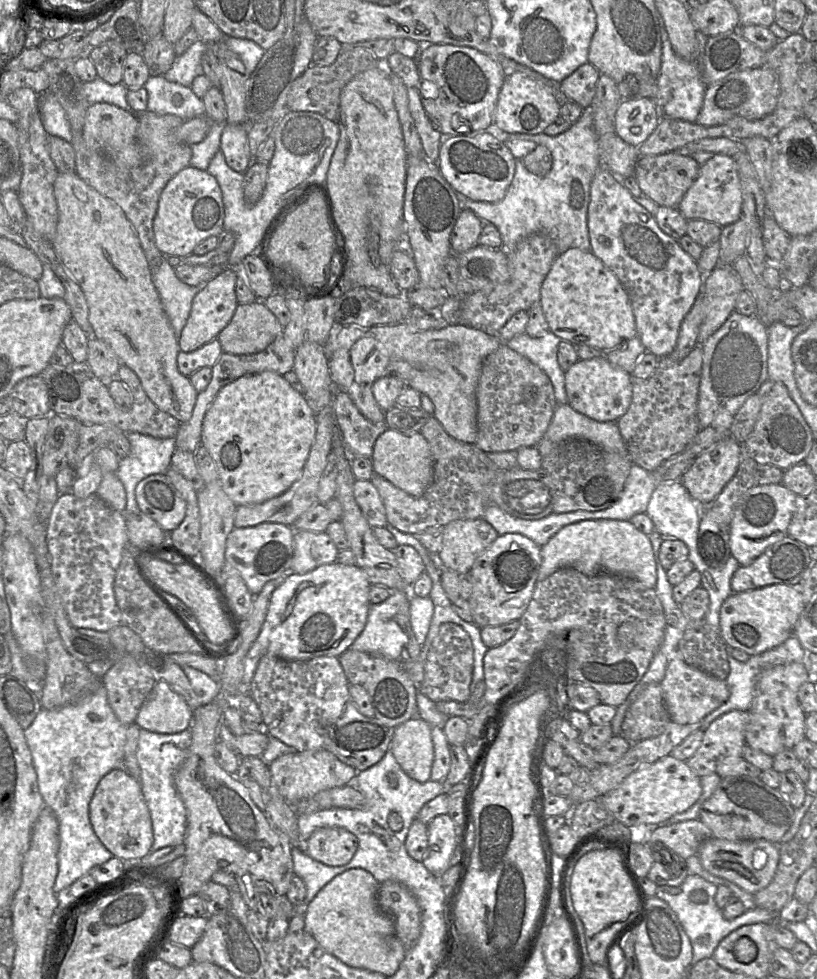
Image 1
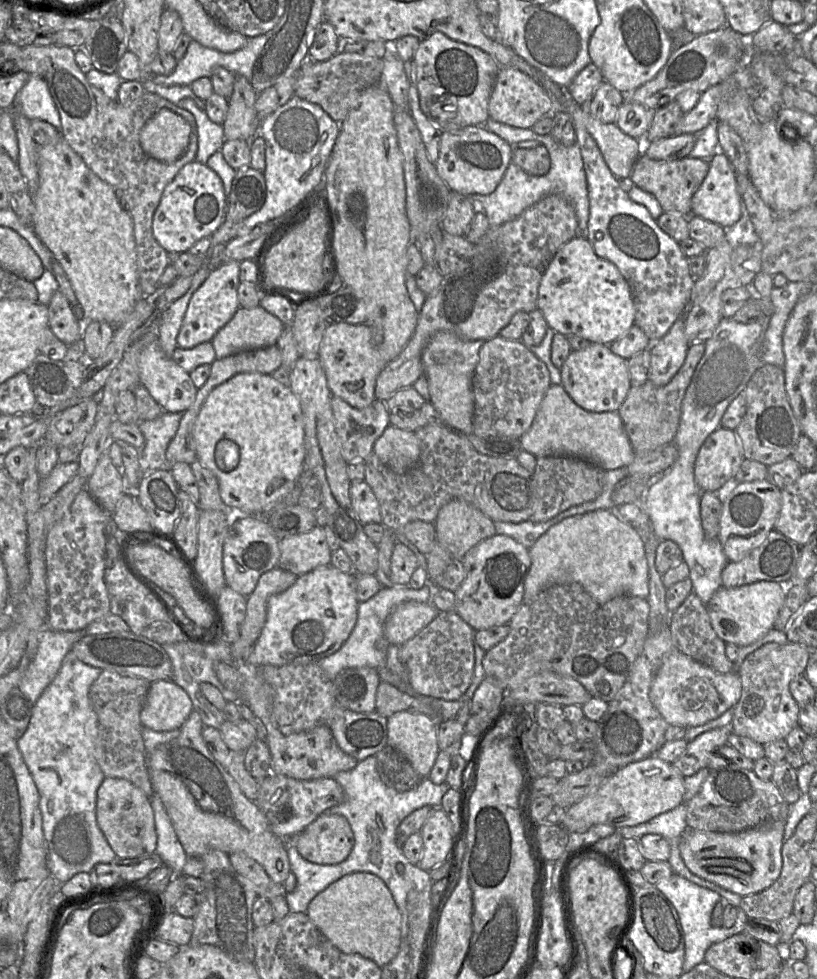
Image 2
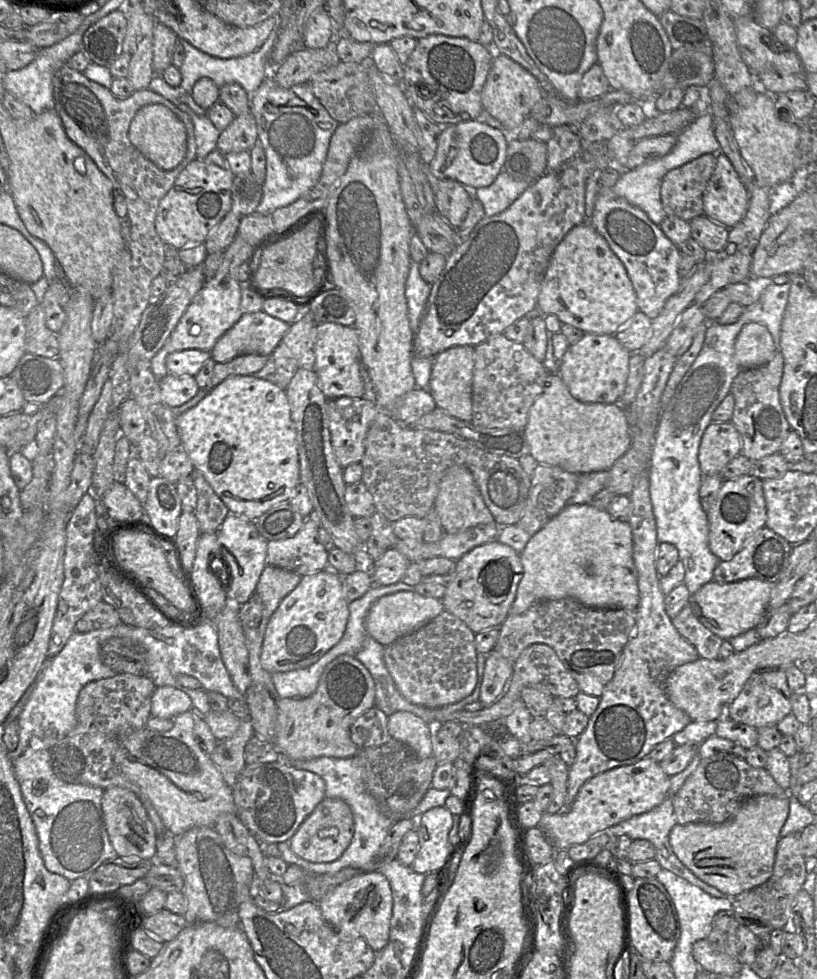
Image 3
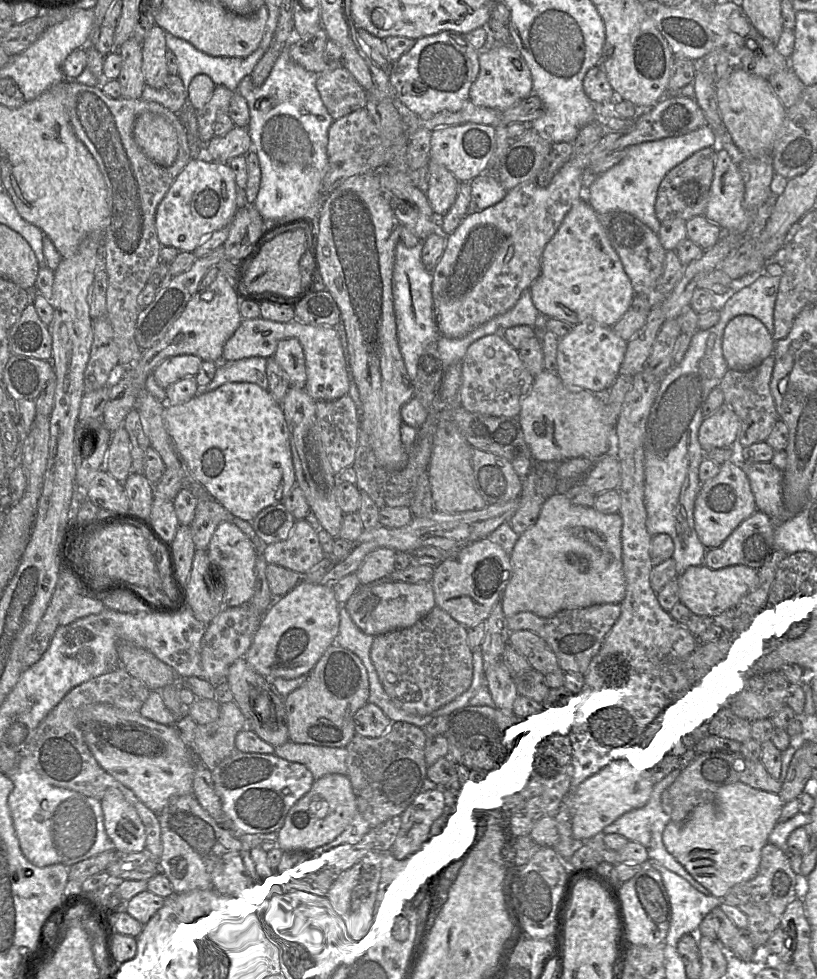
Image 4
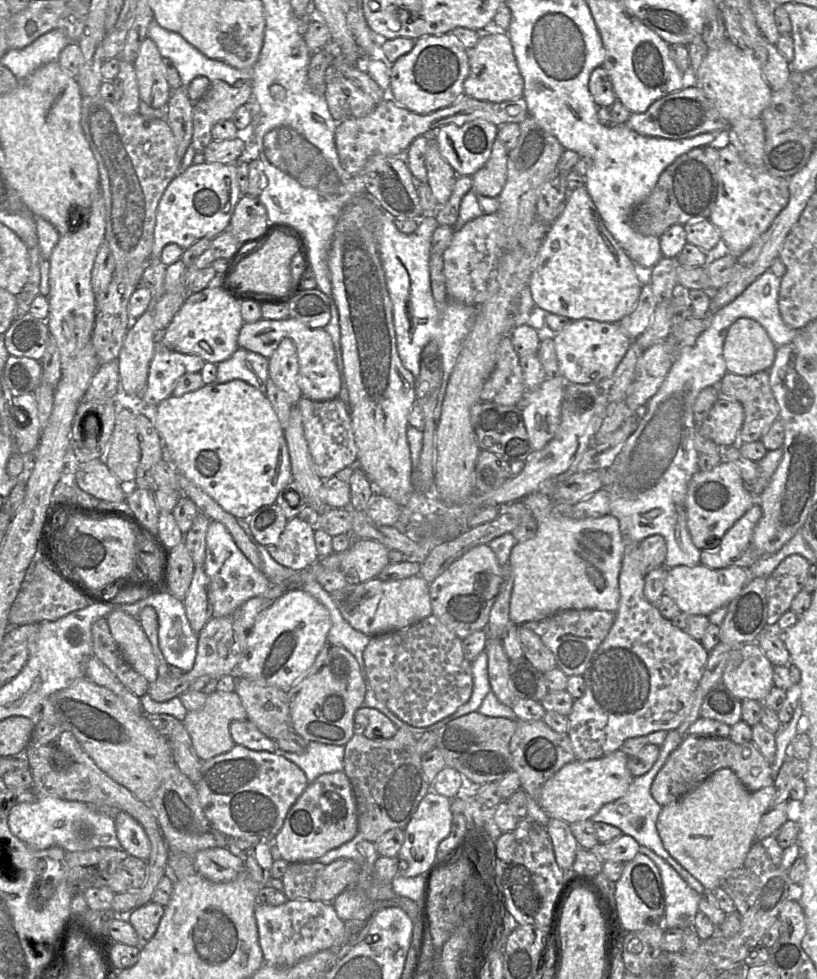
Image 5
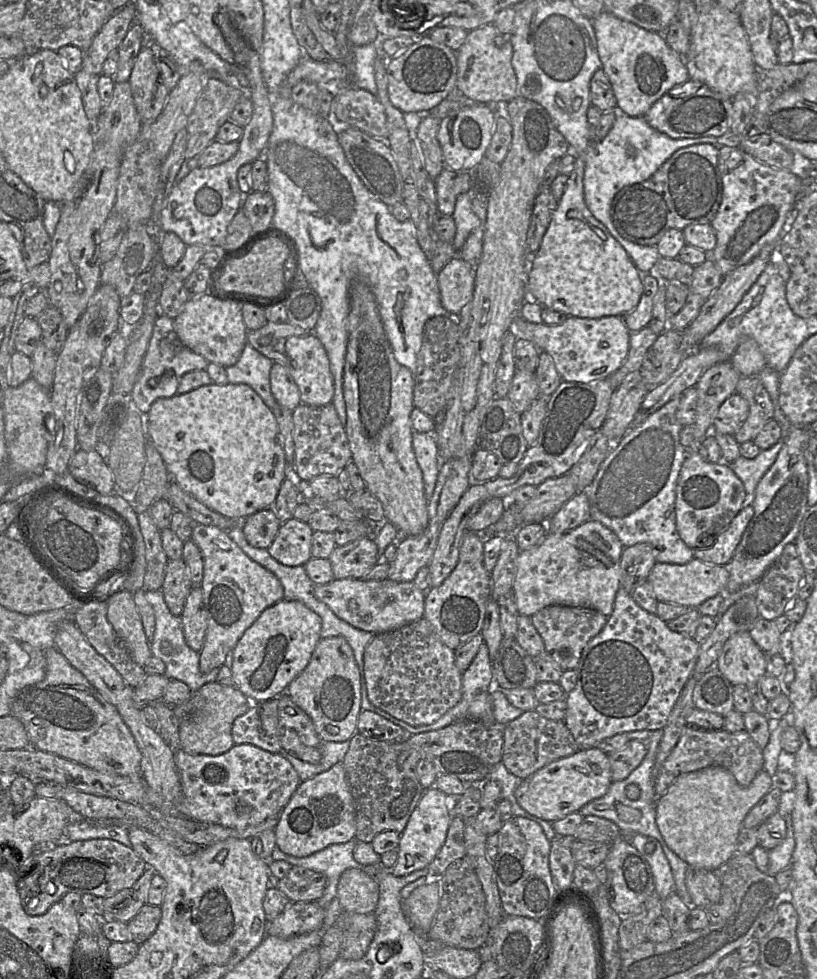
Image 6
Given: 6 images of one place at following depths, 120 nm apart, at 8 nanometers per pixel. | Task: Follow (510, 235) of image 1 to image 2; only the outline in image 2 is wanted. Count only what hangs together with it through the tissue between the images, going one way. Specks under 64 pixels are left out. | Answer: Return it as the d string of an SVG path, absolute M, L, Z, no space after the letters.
M490 117L483 125L475 126L484 126L510 145L516 145L522 141L535 140L545 146L550 155L550 169L545 175L529 175L511 161L500 183L491 194L466 195L470 201L478 201L481 203L483 207L482 213L485 213L490 226L499 226L511 221L542 198L552 194L559 194L567 199L575 210L578 223L578 235L585 235L589 219L589 198L583 160L577 143L571 146L565 146L555 141L550 134L539 135L531 128L513 127L499 123Z

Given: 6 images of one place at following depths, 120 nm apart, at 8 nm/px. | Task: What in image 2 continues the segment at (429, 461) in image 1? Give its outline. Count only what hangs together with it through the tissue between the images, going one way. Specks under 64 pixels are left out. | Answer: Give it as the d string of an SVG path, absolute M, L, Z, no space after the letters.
M389 425L376 440L373 451L393 472L403 474L420 458L420 446L415 432Z

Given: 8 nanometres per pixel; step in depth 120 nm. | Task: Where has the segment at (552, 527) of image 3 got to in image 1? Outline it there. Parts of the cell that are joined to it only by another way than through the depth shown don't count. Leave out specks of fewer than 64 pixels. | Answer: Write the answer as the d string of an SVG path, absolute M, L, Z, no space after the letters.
M597 519L568 524L541 546L540 552L539 581L560 568L573 568L588 576L609 573L633 577L648 588L656 585L656 562L651 542L629 520Z

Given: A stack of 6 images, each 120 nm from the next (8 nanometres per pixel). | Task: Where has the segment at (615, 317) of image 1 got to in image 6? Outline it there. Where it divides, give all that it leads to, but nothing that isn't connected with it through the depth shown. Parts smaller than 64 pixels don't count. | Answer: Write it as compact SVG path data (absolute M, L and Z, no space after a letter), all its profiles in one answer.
M576 155L565 191L552 214L549 226L538 251L529 259L528 291L542 307L580 318L623 316L639 303L643 293L641 272L636 268L625 249L612 237L586 206L584 199L585 155Z

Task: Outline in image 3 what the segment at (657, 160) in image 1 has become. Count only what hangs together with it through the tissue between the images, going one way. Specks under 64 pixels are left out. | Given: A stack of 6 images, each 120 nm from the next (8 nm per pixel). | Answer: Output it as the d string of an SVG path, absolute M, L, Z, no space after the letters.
M715 154L700 157L670 170L661 184L661 202L666 216L691 221L703 214L703 193L716 167Z

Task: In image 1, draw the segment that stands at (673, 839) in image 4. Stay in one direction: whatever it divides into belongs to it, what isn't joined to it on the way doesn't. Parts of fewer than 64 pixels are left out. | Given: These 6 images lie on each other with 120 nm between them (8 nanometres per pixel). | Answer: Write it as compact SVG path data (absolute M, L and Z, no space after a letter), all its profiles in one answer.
M711 837L700 845L697 855L705 870L755 894L774 878L779 861L779 845L763 839L730 841Z

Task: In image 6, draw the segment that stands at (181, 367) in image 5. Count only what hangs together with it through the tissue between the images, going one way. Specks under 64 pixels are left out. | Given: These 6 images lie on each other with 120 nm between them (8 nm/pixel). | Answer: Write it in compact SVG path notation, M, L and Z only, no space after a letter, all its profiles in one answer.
M159 315L155 321L152 337L132 390L135 406L148 413L158 398L170 398L178 394L177 388L185 373L206 370L209 363L206 358L190 350L181 342L174 328L174 319L167 315Z

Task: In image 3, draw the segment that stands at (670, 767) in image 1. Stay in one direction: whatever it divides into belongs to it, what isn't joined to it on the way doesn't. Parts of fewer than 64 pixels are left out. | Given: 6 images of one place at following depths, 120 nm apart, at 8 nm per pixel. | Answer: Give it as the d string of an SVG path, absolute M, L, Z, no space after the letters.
M651 758L604 771L584 783L568 812L543 812L538 826L556 850L568 849L586 842L599 831L660 805L668 796L670 777L661 769L659 762Z

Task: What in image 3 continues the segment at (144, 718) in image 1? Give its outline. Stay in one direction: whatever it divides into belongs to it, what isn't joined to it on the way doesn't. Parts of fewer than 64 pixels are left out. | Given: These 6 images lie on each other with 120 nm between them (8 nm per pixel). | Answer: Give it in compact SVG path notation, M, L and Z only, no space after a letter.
M172 686L156 687L151 696L150 715L157 718L173 719L191 710L191 698Z

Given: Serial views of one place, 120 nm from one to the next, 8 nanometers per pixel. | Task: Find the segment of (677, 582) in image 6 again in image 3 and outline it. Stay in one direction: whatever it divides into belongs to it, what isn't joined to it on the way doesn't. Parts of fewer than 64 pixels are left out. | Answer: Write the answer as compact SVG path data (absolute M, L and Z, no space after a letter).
M757 578L730 583L712 580L690 595L690 604L697 618L714 634L728 640L756 628L769 608L772 587L775 584Z

